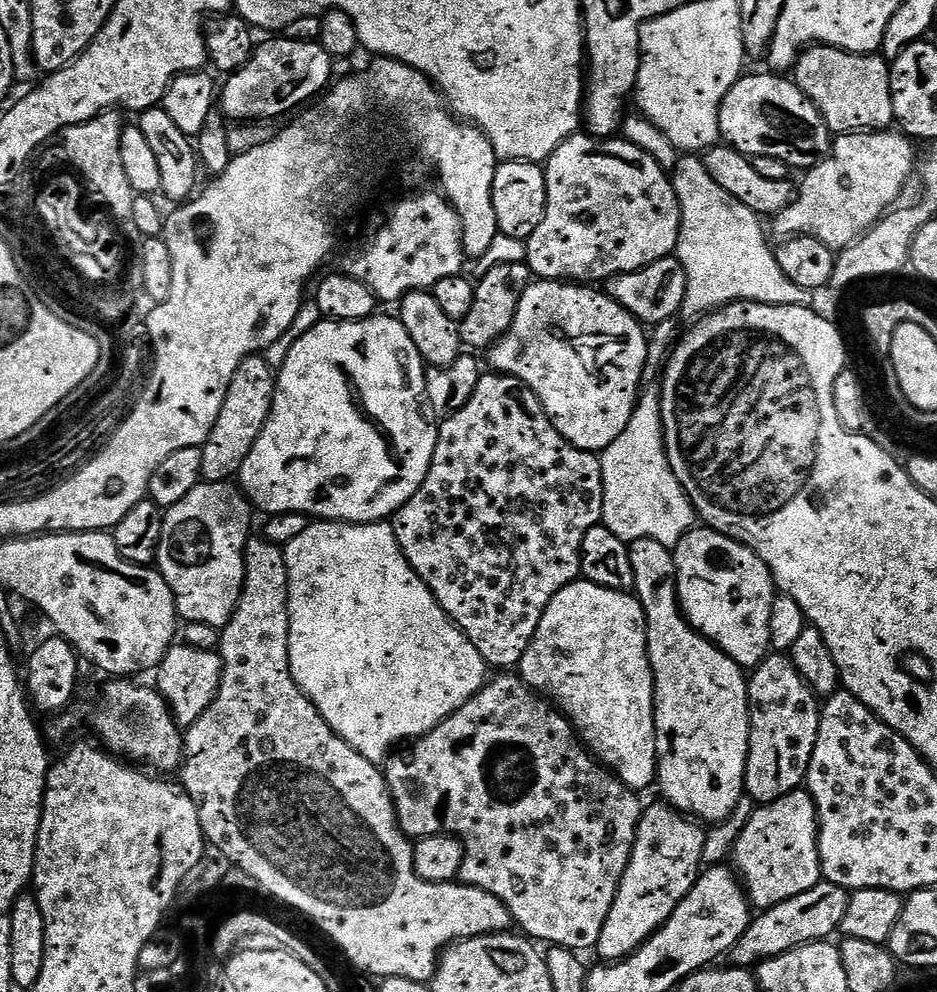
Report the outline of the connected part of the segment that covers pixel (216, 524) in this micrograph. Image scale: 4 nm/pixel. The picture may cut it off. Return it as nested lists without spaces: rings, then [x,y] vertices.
[[[201,482],[197,488],[190,490],[190,494],[186,494],[186,498],[182,498],[182,502],[178,502],[174,507],[167,509],[167,511],[164,512],[162,538],[160,539],[158,550],[156,551],[155,563],[158,565],[160,575],[164,577],[165,582],[168,583],[170,590],[174,594],[174,598],[176,599],[176,610],[181,621],[206,622],[206,626],[214,626],[221,630],[230,622],[230,618],[238,606],[240,595],[244,589],[244,547],[250,538],[250,533],[253,531],[253,529],[251,530],[252,512],[254,513],[254,508],[248,497],[232,482],[225,482],[222,484]]]

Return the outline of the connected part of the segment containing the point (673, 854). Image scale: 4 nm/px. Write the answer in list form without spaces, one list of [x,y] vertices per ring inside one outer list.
[[[659,802],[643,809],[636,831],[636,841],[632,847],[632,861],[620,879],[618,894],[614,898],[614,906],[610,906],[610,914],[602,926],[602,934],[598,934],[595,955],[601,956],[604,962],[619,962],[638,951],[660,927],[674,914],[678,902],[690,894],[702,871],[702,846],[706,835],[705,829],[695,819],[683,812],[677,812],[671,804]]]

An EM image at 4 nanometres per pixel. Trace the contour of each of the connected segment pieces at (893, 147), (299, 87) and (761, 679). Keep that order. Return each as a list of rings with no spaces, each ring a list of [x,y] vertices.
[[[899,130],[846,132],[837,135],[832,141],[832,153],[821,164],[816,164],[803,173],[804,181],[798,184],[792,200],[771,221],[771,235],[780,236],[779,238],[809,236],[833,250],[849,248],[899,201],[896,199],[903,194],[908,179],[911,176],[913,179],[918,152],[916,156],[912,147],[913,141]]]
[[[268,38],[261,48],[259,45],[253,51],[246,66],[225,79],[228,81],[222,84],[222,111],[225,117],[232,119],[233,116],[232,120],[236,122],[268,122],[271,116],[295,113],[329,87],[333,79],[332,67],[332,56],[326,54],[318,42],[311,44],[287,38]]]
[[[769,654],[757,668],[751,669],[750,675],[747,677],[747,682],[748,703],[750,705],[748,719],[750,723],[748,726],[748,765],[744,771],[744,786],[747,795],[751,797],[757,805],[769,804],[778,798],[782,798],[786,794],[797,791],[797,789],[805,783],[808,775],[808,767],[810,766],[810,758],[814,754],[814,746],[818,742],[818,726],[820,725],[820,709],[822,704],[816,693],[812,691],[812,687],[802,678],[802,674],[798,674],[798,670],[794,666],[791,655],[788,654]]]

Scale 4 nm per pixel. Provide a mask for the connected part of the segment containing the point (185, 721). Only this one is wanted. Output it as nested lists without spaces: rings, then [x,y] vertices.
[[[182,642],[177,643],[164,655],[159,668],[154,672],[154,677],[156,676],[154,687],[160,697],[170,706],[172,717],[182,730],[194,726],[194,722],[198,722],[198,718],[206,714],[210,702],[214,702],[218,694],[223,669],[224,663],[219,651],[198,650]]]

